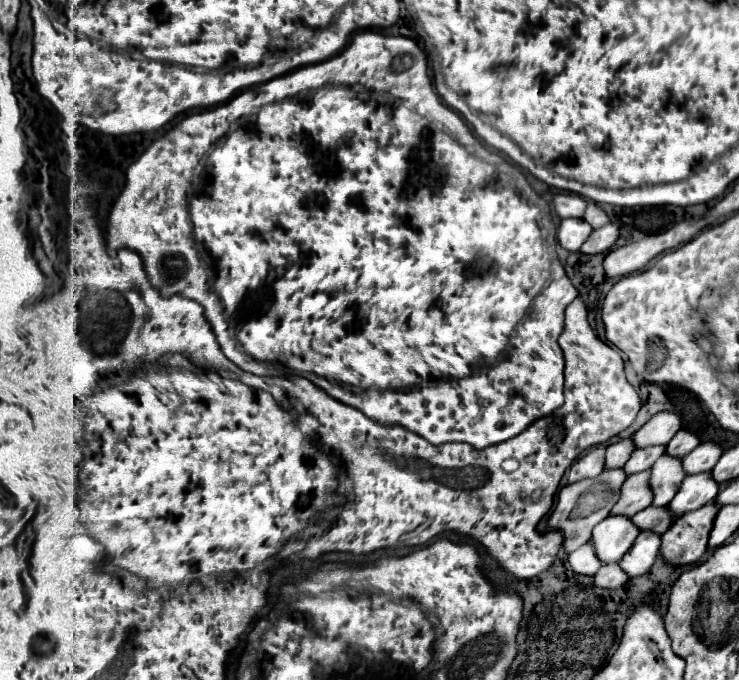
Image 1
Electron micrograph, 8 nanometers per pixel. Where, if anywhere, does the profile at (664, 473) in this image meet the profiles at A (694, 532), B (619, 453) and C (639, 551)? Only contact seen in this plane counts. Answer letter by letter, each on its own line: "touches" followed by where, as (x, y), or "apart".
A: apart
B: apart
C: apart

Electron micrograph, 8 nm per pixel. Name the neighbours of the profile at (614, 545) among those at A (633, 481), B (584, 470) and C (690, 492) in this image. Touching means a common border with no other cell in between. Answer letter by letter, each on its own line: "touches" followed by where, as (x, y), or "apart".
A: touches (619, 515)
B: apart
C: apart

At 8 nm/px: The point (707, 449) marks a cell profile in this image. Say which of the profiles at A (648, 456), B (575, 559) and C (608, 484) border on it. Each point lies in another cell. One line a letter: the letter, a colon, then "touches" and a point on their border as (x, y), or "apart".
A: apart
B: apart
C: apart

